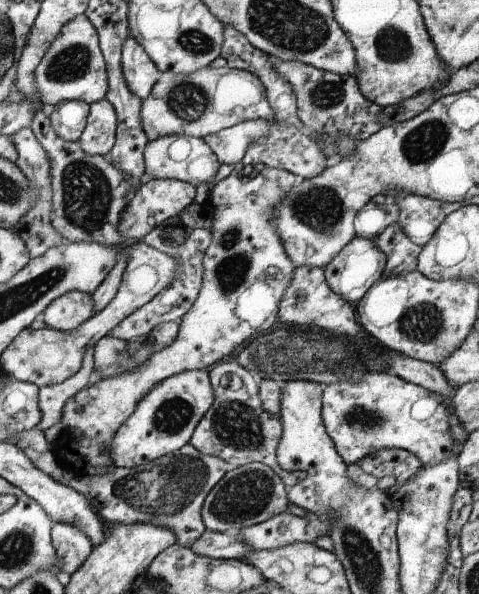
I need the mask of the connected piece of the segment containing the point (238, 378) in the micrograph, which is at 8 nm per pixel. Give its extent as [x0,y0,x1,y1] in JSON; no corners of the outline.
[190,358,306,489]

